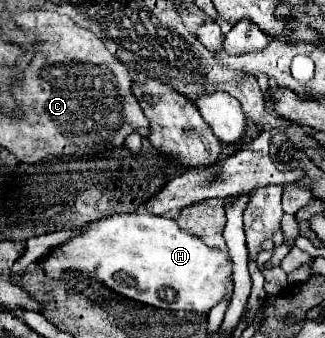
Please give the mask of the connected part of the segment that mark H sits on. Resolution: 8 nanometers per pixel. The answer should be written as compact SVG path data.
M115 214L95 224L89 224L85 232L77 238L71 238L57 246L49 258L45 258L45 272L55 276L65 276L65 270L79 270L87 272L87 276L95 276L95 280L107 284L111 290L137 300L141 304L149 304L163 310L185 310L197 314L209 314L209 310L221 302L231 302L233 286L231 286L231 272L233 262L225 252L219 248L207 246L199 236L181 230L175 220L167 216L155 214Z

